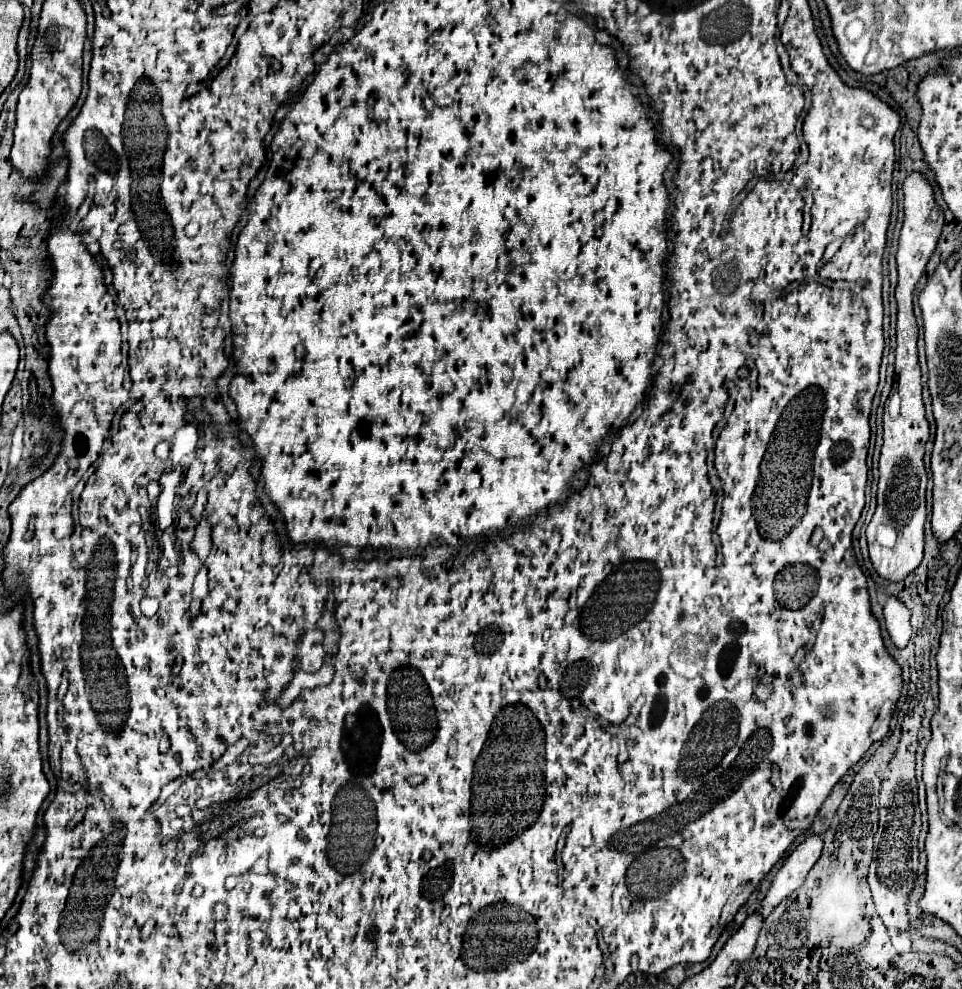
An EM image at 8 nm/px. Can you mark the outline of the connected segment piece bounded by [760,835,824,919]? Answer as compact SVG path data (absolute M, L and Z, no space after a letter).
M810 835L806 837L806 841L802 841L782 863L782 867L778 869L766 897L762 899L762 907L760 907L760 915L762 919L782 901L786 899L792 891L796 891L808 871L812 869L812 865L818 861L820 853L822 853L822 835Z

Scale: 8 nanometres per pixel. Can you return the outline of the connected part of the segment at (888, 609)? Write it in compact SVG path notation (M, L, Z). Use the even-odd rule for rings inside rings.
M890 597L884 605L884 619L886 619L886 631L892 643L898 649L904 649L912 637L910 611L904 607L902 601L898 601L896 597Z

